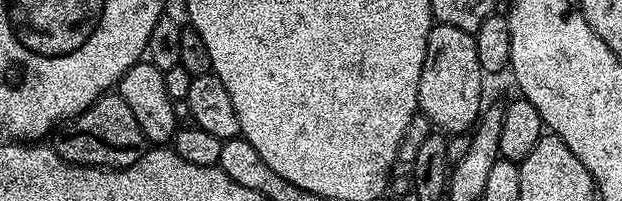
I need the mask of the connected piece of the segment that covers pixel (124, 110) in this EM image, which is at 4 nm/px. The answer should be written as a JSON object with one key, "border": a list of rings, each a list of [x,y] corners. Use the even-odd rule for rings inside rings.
{"border":[[[113,90],[78,116],[64,121],[52,133],[51,146],[68,164],[86,164],[92,168],[130,168],[144,158],[147,151],[143,126],[139,126],[135,114],[131,114],[131,106]]]}

